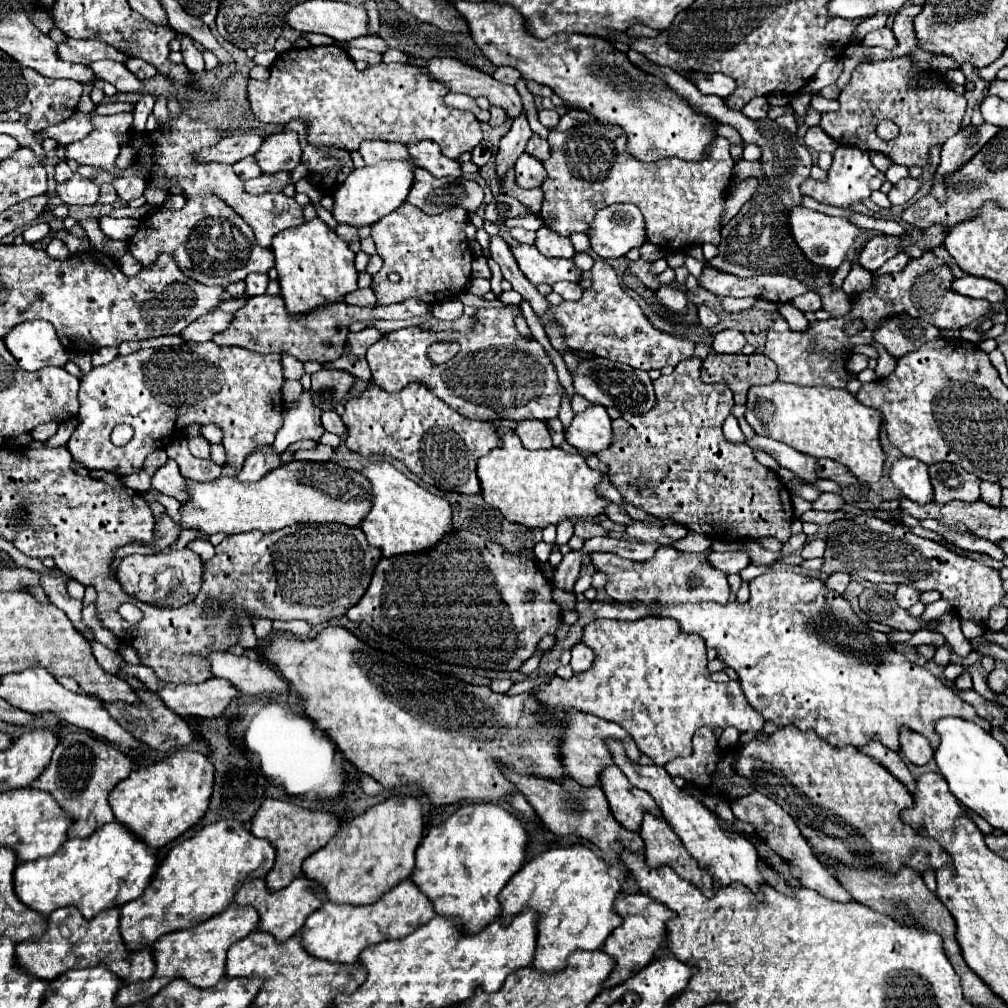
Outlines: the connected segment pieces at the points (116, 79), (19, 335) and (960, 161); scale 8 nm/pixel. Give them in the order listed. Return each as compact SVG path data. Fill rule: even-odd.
M96 61L90 65L90 69L96 73L98 79L104 79L112 83L120 93L144 93L142 81L126 69L126 65L116 61Z
M46 321L20 323L6 335L4 343L24 371L40 371L48 365L64 367L68 363L68 351Z
M986 123L980 127L970 125L966 129L960 129L960 133L946 139L940 151L940 165L932 179L932 189L930 189L930 193L938 197L938 203L946 199L944 179L950 177L954 171L958 171L958 167L962 167L966 161L970 161L998 133L998 129L1000 127L986 125Z

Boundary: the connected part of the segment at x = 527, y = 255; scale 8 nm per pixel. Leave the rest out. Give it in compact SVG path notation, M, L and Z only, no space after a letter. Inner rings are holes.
M516 245L512 247L512 253L520 265L520 271L526 275L526 279L534 285L546 283L554 285L558 281L582 281L582 271L576 269L572 259L550 259L536 251L534 245Z

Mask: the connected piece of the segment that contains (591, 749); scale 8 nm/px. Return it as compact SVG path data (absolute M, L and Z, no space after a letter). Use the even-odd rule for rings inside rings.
M572 711L568 715L564 715L564 723L566 723L566 731L564 731L564 739L562 739L562 763L564 763L564 769L566 773L578 781L580 785L584 787L594 787L600 783L600 773L608 767L608 765L614 765L612 761L612 755L606 747L606 739L618 739L622 741L624 745L624 751L628 755L630 761L638 763L640 761L640 749L636 747L634 739L616 723L610 723L610 721L604 721L600 717L594 717L594 715L582 715L578 711Z

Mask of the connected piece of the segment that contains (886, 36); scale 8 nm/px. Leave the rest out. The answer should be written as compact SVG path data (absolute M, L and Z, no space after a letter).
M882 27L878 31L872 31L868 33L862 41L860 41L864 47L884 47L886 51L892 51L898 43L896 43L896 37L892 33L892 29L888 27Z

